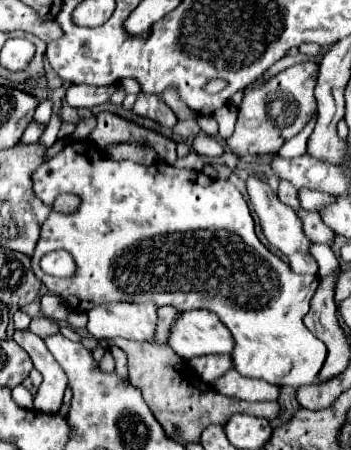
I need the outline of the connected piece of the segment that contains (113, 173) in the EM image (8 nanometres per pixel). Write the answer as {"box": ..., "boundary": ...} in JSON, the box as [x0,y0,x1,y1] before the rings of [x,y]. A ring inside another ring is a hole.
{"box":[31,139,327,389],"boundary":[[[87,139],[65,145],[59,155],[33,173],[33,183],[35,195],[49,207],[59,193],[73,193],[81,199],[75,213],[51,211],[41,227],[35,255],[31,257],[33,273],[51,293],[83,313],[111,301],[153,301],[157,307],[173,305],[181,311],[209,309],[233,331],[235,349],[231,357],[241,375],[295,389],[317,381],[317,373],[327,357],[327,347],[303,325],[303,317],[309,311],[311,291],[317,289],[319,279],[315,275],[293,273],[285,261],[257,239],[249,205],[231,181],[213,181],[205,173],[177,169],[165,161],[157,161],[151,167],[133,161],[113,161],[99,155],[97,145]],[[55,249],[65,249],[73,255],[77,265],[73,277],[57,279],[41,271],[39,259]]]}

